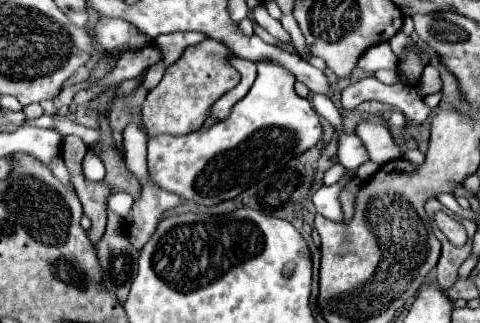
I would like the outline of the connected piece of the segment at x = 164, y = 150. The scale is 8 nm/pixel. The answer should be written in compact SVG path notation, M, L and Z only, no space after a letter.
M257 62L257 80L251 86L249 94L239 100L231 116L213 124L209 130L191 132L187 136L155 136L149 138L149 174L155 184L159 184L163 190L179 194L181 198L201 204L201 206L215 206L223 200L231 200L245 192L251 184L257 184L259 180L267 178L275 168L281 168L287 164L287 160L301 156L309 148L317 146L323 138L323 128L319 122L317 112L313 110L311 102L307 98L301 98L293 90L295 76L287 72L281 64L275 62Z

